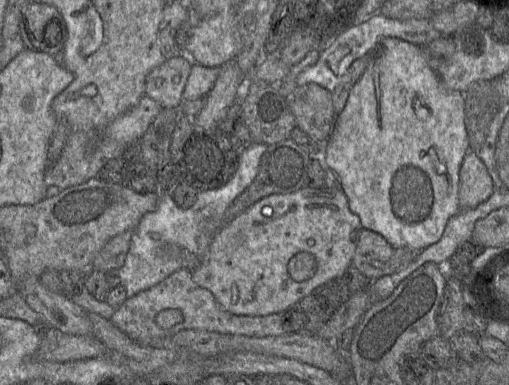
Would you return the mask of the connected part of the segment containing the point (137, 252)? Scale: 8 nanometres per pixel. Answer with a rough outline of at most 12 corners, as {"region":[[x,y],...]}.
{"region":[[268,145],[239,155],[233,177],[192,206],[159,192],[131,230],[119,269],[127,298],[197,257],[233,200],[256,178]]}

